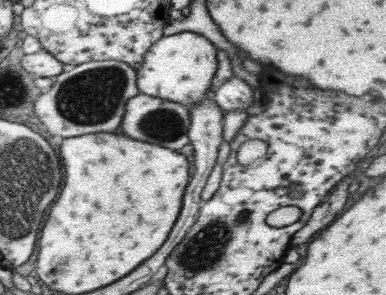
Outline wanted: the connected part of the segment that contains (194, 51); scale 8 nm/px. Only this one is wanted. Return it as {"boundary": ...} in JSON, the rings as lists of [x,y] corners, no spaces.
{"boundary":[[[177,32],[176,34],[170,34],[170,36],[162,35],[144,53],[142,64],[136,70],[136,86],[142,94],[169,100],[181,105],[192,102],[195,106],[196,103],[199,103],[200,99],[207,95],[212,86],[216,84],[214,81],[215,70],[215,46],[207,38],[195,32]]]}

